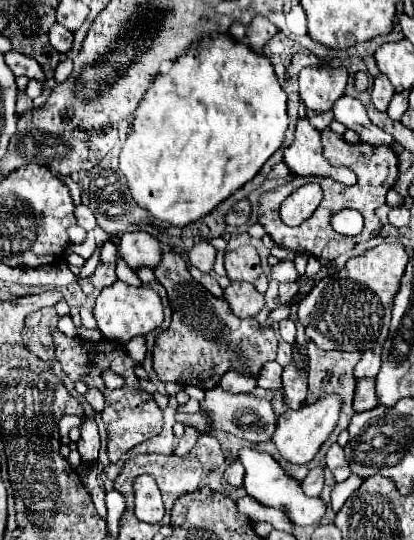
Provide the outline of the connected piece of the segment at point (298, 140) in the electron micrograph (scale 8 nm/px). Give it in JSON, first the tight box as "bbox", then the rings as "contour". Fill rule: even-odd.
{"bbox":[285,118,355,186],"contour":[[[307,118],[297,120],[295,138],[285,148],[285,164],[297,176],[333,176],[345,186],[353,186],[355,174],[347,168],[327,166],[327,160],[321,154],[319,130],[315,130]]]}

